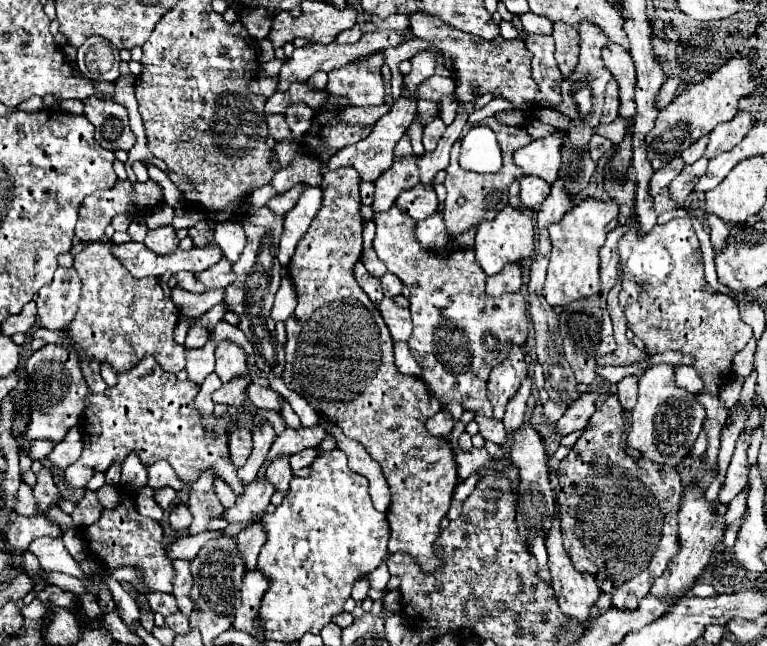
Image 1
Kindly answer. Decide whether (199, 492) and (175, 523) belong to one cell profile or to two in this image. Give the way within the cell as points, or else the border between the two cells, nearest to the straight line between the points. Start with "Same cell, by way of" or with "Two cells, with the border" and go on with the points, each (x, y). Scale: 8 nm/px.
Two cells, with the border (186, 501), (186, 504), (189, 507), (190, 513), (193, 517), (192, 524), (190, 525), (190, 527), (188, 527), (186, 534)

